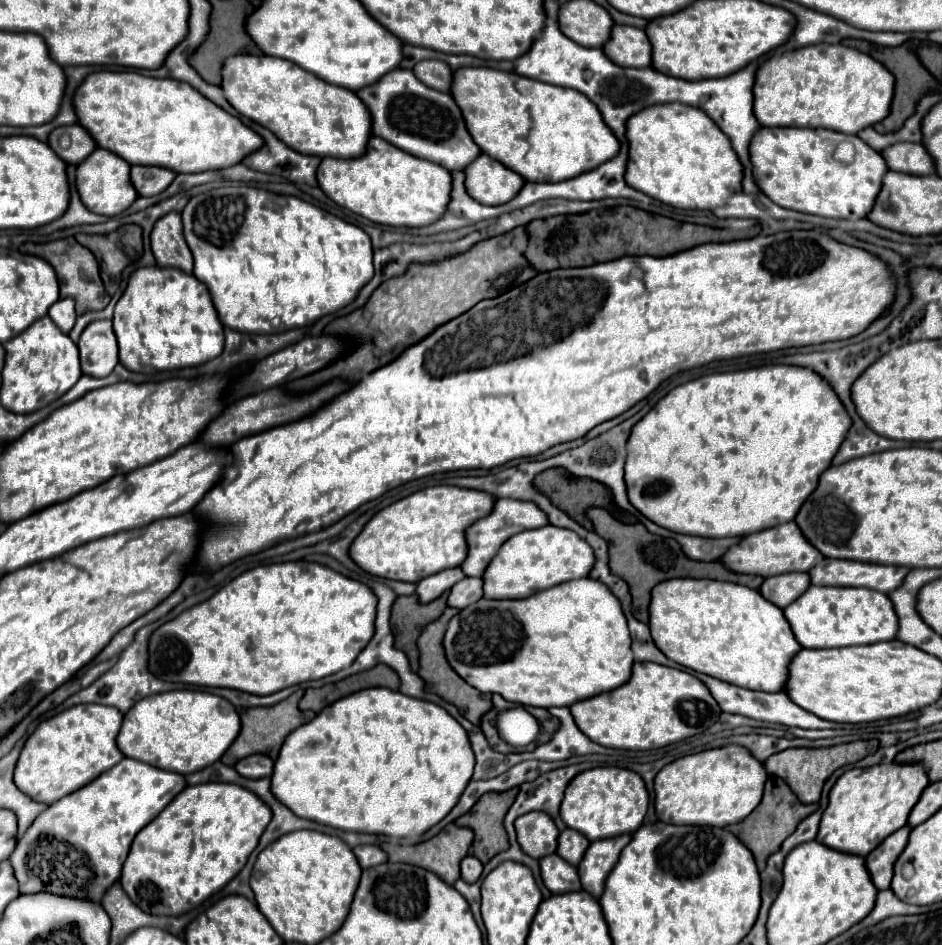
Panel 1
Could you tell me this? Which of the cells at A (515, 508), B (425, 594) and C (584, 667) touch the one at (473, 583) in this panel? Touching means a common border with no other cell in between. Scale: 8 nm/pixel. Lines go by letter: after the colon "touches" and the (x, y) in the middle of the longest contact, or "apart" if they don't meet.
A: touches (474, 576)
B: touches (455, 583)
C: touches (470, 604)

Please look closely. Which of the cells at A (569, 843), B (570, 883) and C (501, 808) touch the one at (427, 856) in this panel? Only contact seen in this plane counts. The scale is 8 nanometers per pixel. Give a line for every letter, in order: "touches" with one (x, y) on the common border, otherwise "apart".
A: apart
B: apart
C: touches (467, 828)

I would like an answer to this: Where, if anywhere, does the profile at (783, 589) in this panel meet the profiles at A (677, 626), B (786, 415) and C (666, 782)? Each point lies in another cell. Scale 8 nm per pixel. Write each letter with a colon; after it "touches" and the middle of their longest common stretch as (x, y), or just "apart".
A: touches (769, 600)
B: apart
C: apart

